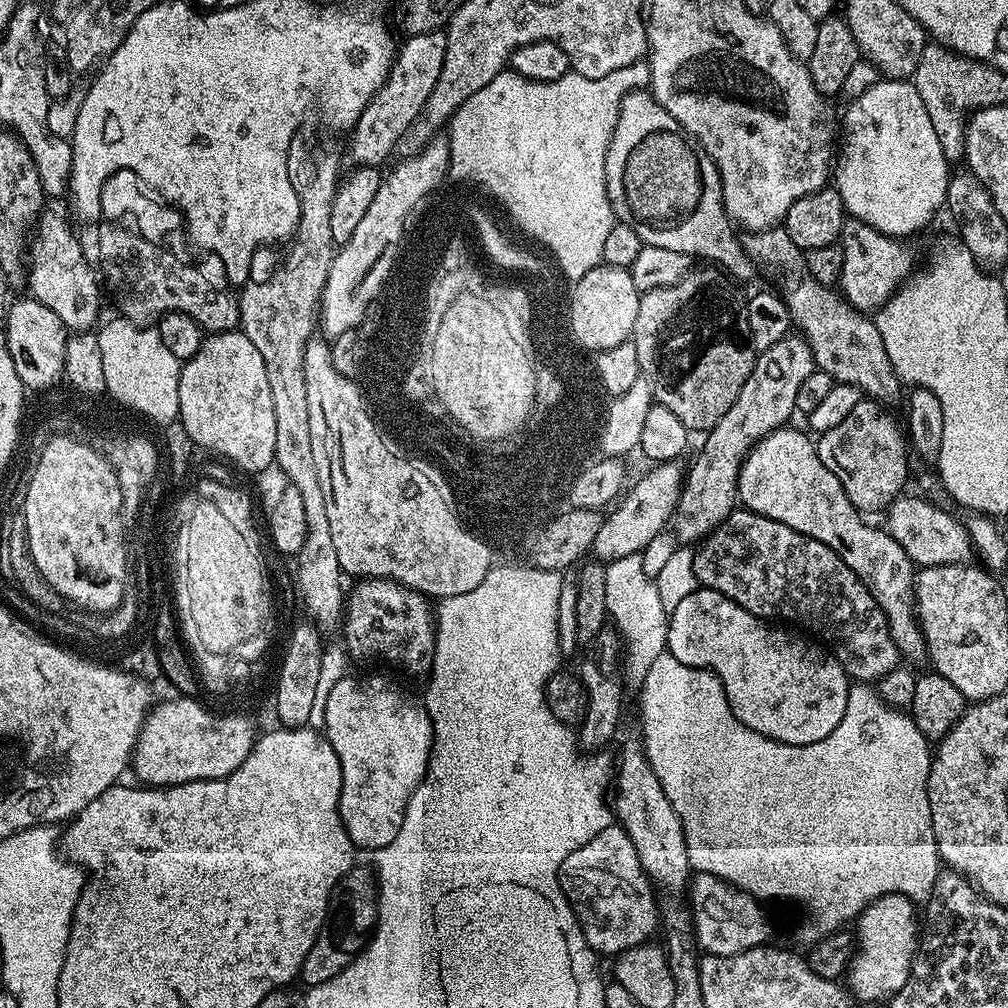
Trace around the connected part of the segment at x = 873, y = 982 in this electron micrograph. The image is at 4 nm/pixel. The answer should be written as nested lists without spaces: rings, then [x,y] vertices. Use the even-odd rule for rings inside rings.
[[[883,896],[860,914],[860,936],[858,932],[858,947],[854,953],[854,959],[846,973],[846,984],[853,996],[861,1002],[867,1000],[881,1000],[887,1002],[895,996],[912,973],[912,962],[916,959],[918,951],[918,924],[916,928],[917,905],[906,896]]]

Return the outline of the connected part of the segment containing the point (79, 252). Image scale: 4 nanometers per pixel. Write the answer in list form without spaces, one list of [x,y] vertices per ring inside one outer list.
[[[43,213],[28,246],[26,281],[31,297],[49,306],[69,331],[91,331],[100,314],[100,286],[97,271],[91,268],[81,242],[69,224],[58,214]]]

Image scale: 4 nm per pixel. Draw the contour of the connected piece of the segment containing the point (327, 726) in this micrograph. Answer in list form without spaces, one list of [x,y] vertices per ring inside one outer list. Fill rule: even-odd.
[[[345,674],[338,682],[334,682],[334,690],[330,690],[330,698],[326,698],[326,722],[324,723],[322,732],[327,736],[330,746],[334,746],[334,754],[338,754],[338,762],[342,766],[342,794],[340,795],[340,813],[342,814],[342,822],[346,826],[346,830],[350,834],[352,843],[357,849],[372,848],[371,850],[379,850],[390,846],[390,842],[394,842],[394,834],[398,834],[398,826],[402,826],[402,818],[406,814],[406,806],[410,802],[410,798],[414,794],[414,790],[422,782],[422,778],[428,769],[428,759],[432,753],[432,723],[428,717],[428,712],[424,709],[423,703],[419,699],[416,700],[406,693],[400,692],[400,688],[392,680],[387,680],[384,676],[352,676],[353,674]]]

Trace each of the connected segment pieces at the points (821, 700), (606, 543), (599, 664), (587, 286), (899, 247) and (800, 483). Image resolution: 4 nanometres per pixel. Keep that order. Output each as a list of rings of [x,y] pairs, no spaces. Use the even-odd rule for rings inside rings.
[[[703,586],[688,591],[677,610],[669,615],[668,622],[667,651],[678,658],[678,662],[686,662],[686,666],[706,668],[713,672],[726,690],[730,710],[750,730],[790,746],[806,746],[822,742],[822,738],[834,734],[834,726],[842,722],[846,714],[850,677],[837,662],[835,655],[823,656],[802,637],[791,636],[780,628],[772,628],[776,626],[763,616],[750,614],[750,610],[718,594],[718,590]]]
[[[661,461],[653,465],[653,469],[632,488],[629,487],[610,518],[607,517],[600,523],[598,535],[592,543],[593,555],[599,561],[609,562],[615,558],[639,555],[655,534],[665,531],[679,505],[680,490],[684,481],[684,470],[680,465],[679,461]]]
[[[606,626],[591,641],[592,653],[580,664],[578,675],[588,691],[586,714],[578,725],[578,744],[584,750],[604,750],[620,724],[620,699],[626,696],[618,661],[622,656],[622,637],[615,627]],[[580,731],[580,732],[579,732]]]
[[[601,262],[590,274],[575,281],[574,291],[570,296],[571,322],[576,325],[576,332],[584,344],[604,348],[618,346],[626,342],[634,330],[634,318],[638,318],[638,306],[642,293],[634,286],[634,278],[627,268],[610,266]]]
[[[855,218],[849,219],[844,225],[844,261],[838,281],[839,291],[844,299],[865,314],[872,314],[883,308],[884,303],[914,272],[912,252],[904,244],[907,243],[903,239],[887,236],[871,228],[869,224],[861,224]]]
[[[793,426],[776,428],[766,438],[748,451],[744,457],[744,464],[740,468],[740,477],[736,483],[736,495],[739,503],[747,511],[757,512],[771,520],[782,522],[826,546],[830,550],[837,552],[854,570],[854,574],[865,586],[871,590],[873,598],[878,602],[878,606],[888,615],[888,629],[890,636],[894,638],[896,649],[901,657],[907,660],[924,660],[926,649],[924,647],[924,633],[921,632],[916,615],[916,605],[914,603],[914,585],[916,582],[917,565],[912,563],[906,550],[898,546],[898,542],[883,527],[875,528],[872,524],[867,524],[865,517],[846,498],[846,490],[842,490],[842,482],[838,482],[835,472],[825,466],[820,457],[817,445],[813,437],[807,431],[799,432]]]

